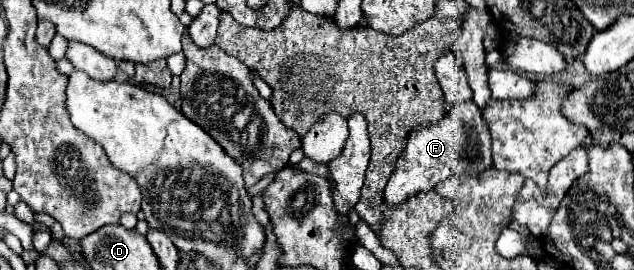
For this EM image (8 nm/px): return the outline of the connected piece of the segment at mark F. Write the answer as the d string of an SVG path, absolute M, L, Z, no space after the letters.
M473 100L451 108L439 124L429 128L417 128L415 134L407 138L405 152L397 160L397 168L389 178L385 188L385 202L389 206L405 202L405 198L433 190L441 180L455 174L477 174L491 168L491 136L485 120L481 118L481 110Z

